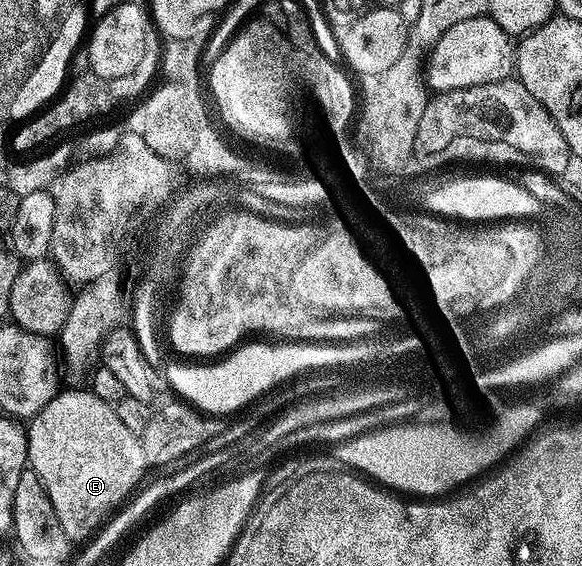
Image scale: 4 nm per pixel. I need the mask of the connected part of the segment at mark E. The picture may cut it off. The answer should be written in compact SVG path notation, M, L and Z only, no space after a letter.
M89 389L60 390L49 401L49 405L41 408L34 419L30 420L26 433L30 470L37 473L41 485L49 493L49 501L53 501L57 521L61 521L65 537L75 545L90 540L108 516L131 499L133 492L140 486L139 478L143 471L148 470L145 453L141 453L139 436L129 433L129 429L121 425L112 404L101 401L101 397L97 397Z

